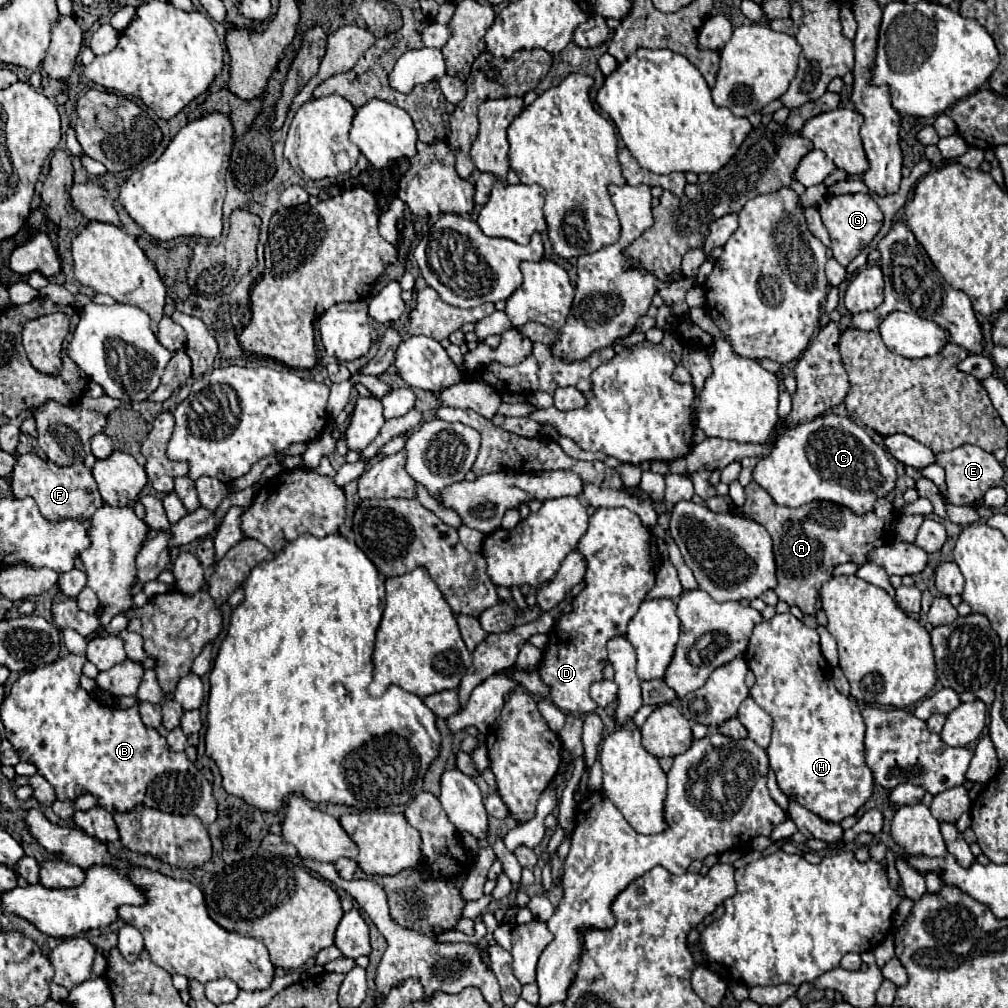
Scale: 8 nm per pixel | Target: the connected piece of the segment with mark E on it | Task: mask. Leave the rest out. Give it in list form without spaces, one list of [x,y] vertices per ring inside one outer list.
[[[961,445],[953,451],[939,453],[937,463],[945,469],[947,475],[947,501],[953,505],[973,505],[975,499],[983,497],[987,489],[995,487],[1003,479],[1003,465],[987,451],[975,445]]]

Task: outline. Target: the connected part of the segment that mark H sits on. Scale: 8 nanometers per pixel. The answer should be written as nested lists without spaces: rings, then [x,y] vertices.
[[[791,613],[775,615],[755,625],[749,647],[745,651],[745,661],[757,679],[751,689],[751,697],[773,719],[773,735],[767,747],[767,755],[781,791],[795,797],[799,805],[813,811],[825,821],[839,823],[845,817],[855,815],[855,811],[873,793],[873,777],[863,761],[865,723],[861,719],[857,701],[839,695],[839,691],[835,689],[829,663],[821,653],[819,633]]]

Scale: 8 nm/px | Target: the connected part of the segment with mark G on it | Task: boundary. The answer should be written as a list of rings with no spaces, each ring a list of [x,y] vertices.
[[[853,193],[853,195],[827,195],[825,201],[819,205],[821,219],[831,235],[833,241],[833,257],[841,265],[849,265],[879,233],[883,227],[883,213],[875,199],[867,193]]]

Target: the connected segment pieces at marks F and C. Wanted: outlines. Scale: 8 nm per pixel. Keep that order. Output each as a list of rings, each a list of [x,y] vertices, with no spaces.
[[[27,453],[17,459],[17,465],[11,473],[11,491],[17,499],[33,497],[39,513],[47,521],[61,521],[61,519],[89,519],[99,507],[103,507],[103,499],[97,491],[97,483],[93,479],[91,469],[83,463],[73,463],[67,467],[59,467],[49,459],[41,459],[37,453]]]
[[[825,413],[817,417],[815,421],[807,421],[803,425],[797,425],[795,429],[787,429],[775,443],[769,457],[763,457],[757,467],[753,469],[753,481],[757,481],[775,503],[785,507],[801,507],[809,501],[833,501],[847,509],[851,509],[855,515],[867,515],[873,511],[879,491],[881,497],[887,497],[895,489],[897,481],[897,469],[891,455],[881,449],[863,427],[853,423],[847,417],[839,417],[835,413]]]

